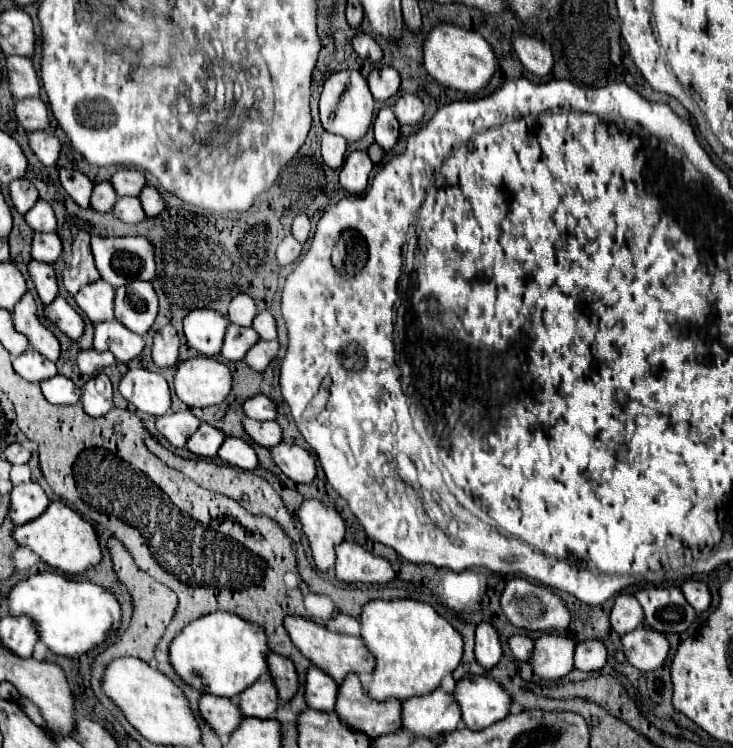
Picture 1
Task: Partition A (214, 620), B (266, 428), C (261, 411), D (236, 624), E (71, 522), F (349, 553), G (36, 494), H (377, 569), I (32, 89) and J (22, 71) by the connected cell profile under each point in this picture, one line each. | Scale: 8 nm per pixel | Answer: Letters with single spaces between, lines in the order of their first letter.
A D
B
C
E
F H
G
I J

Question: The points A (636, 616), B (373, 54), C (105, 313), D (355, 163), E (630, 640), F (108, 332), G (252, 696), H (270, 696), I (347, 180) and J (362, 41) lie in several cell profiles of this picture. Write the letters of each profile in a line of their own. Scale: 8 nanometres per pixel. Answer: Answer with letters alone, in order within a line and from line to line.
A
B J
C
D I
E
F
G H

